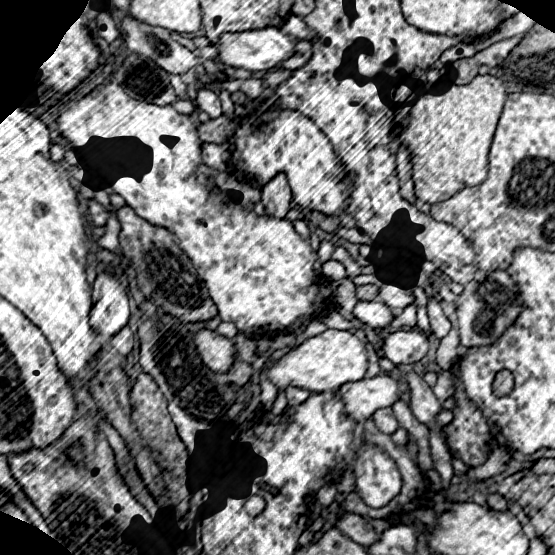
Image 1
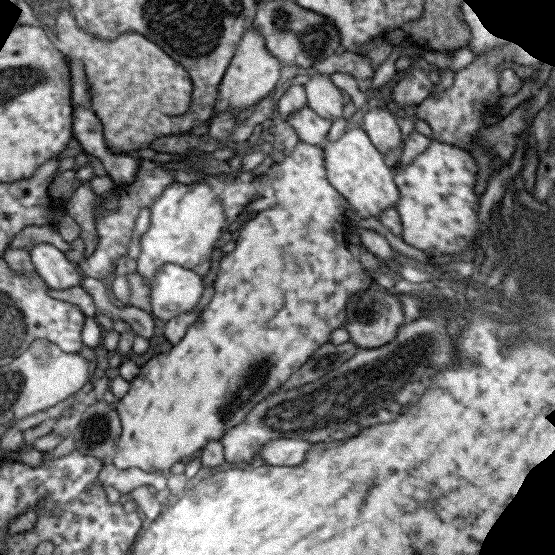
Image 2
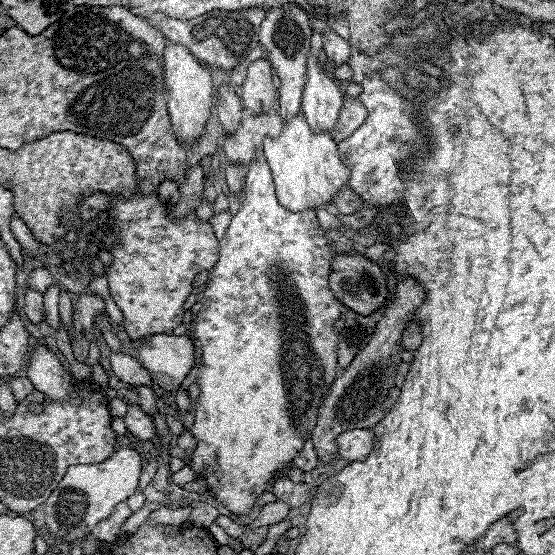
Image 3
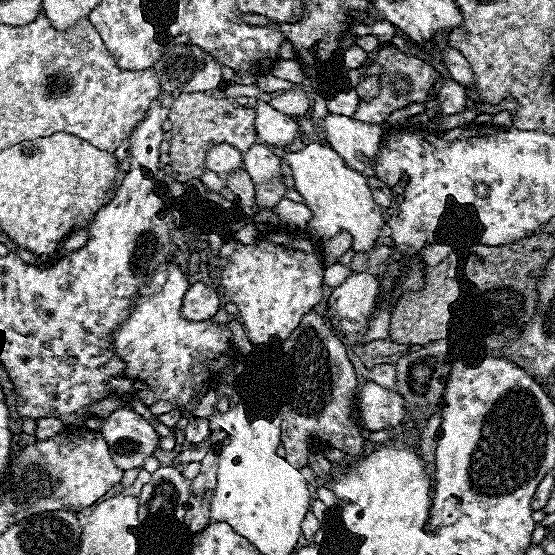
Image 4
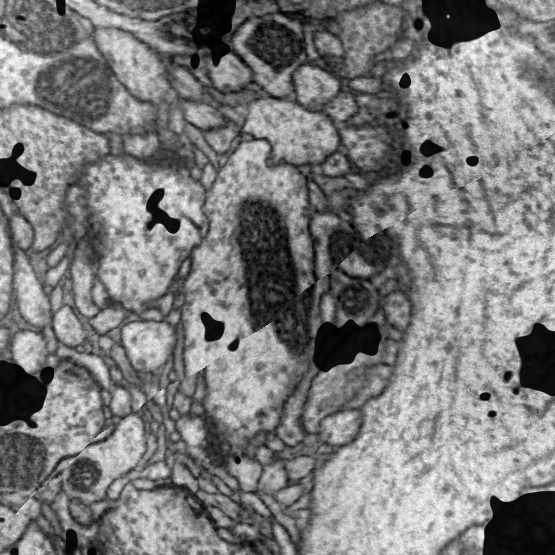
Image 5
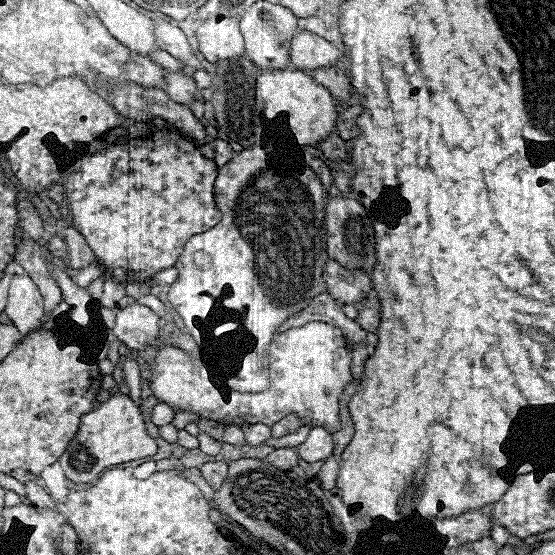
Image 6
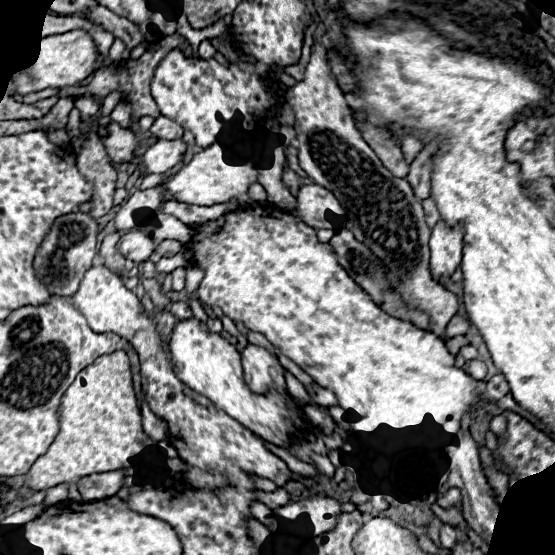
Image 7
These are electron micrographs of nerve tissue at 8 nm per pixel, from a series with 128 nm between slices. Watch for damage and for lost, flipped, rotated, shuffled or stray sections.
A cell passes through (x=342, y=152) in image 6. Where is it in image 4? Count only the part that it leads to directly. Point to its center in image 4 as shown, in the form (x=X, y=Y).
(x=382, y=195)

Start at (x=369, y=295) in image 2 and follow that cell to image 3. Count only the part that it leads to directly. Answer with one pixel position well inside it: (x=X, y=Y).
(x=359, y=284)

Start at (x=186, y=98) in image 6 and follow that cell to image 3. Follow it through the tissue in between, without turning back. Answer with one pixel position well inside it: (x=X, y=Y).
(x=248, y=141)

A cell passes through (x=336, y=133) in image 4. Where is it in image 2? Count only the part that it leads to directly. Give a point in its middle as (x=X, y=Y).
(x=383, y=131)

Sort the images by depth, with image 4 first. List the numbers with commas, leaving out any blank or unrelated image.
4, 1, 7, 2, 3, 5, 6

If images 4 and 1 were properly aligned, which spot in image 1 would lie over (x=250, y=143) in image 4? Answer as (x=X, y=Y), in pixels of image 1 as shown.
(x=383, y=318)

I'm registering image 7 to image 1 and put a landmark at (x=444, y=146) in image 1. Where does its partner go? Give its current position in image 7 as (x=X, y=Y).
(x=111, y=409)

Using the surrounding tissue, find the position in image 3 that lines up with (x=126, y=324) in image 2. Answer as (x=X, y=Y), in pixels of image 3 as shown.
(x=148, y=412)

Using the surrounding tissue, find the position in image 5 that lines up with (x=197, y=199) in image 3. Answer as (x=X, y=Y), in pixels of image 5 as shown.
(x=180, y=175)

